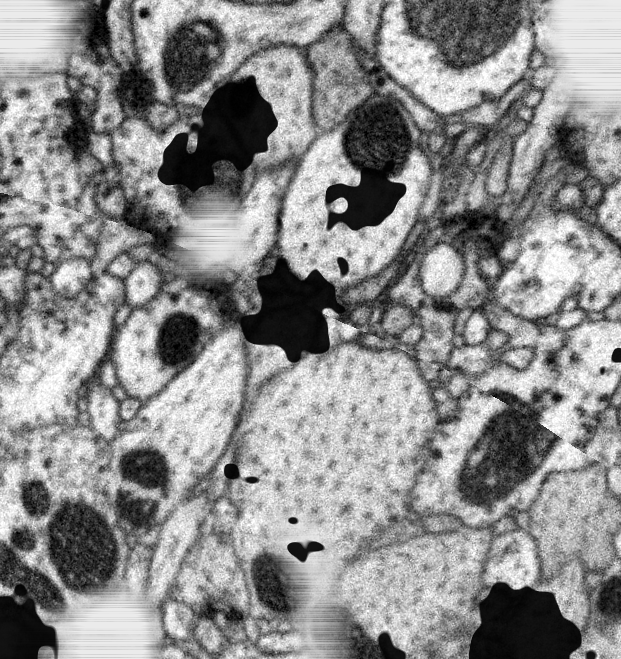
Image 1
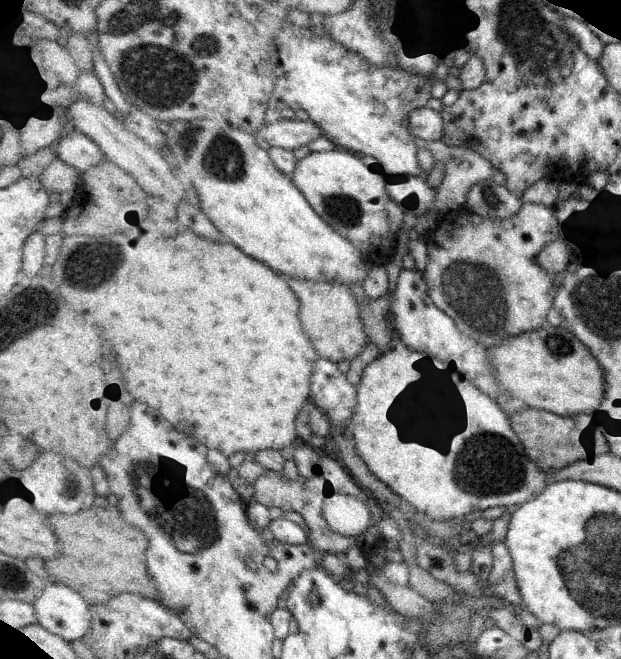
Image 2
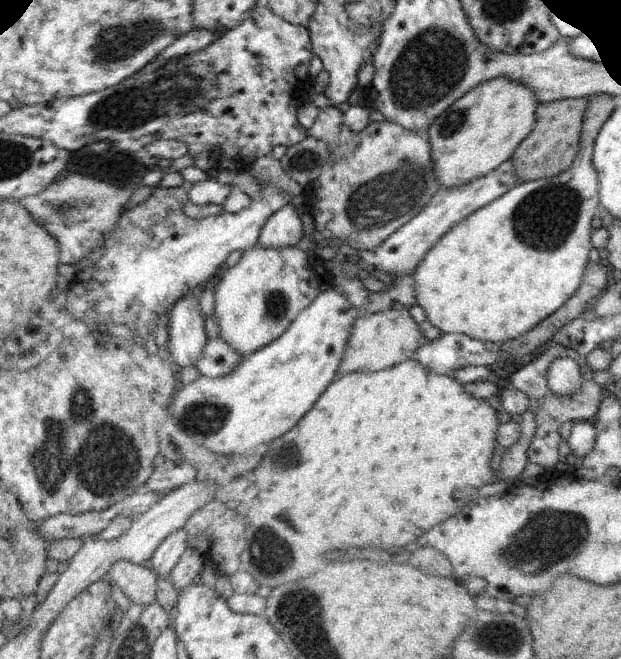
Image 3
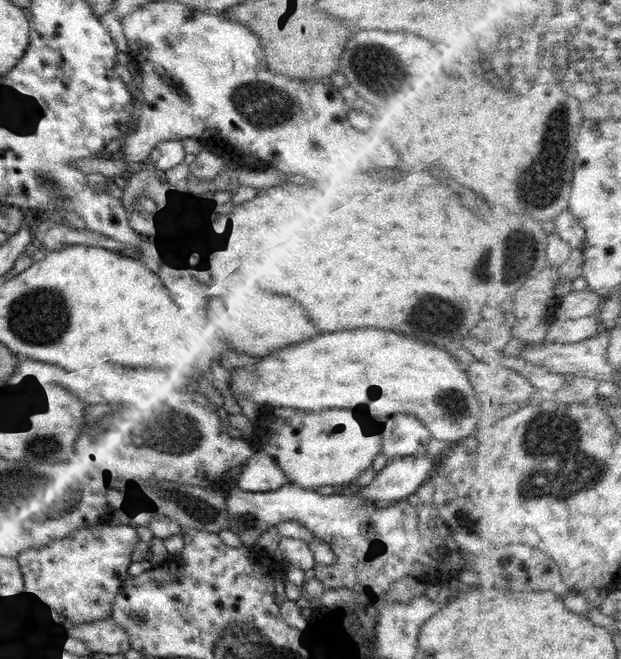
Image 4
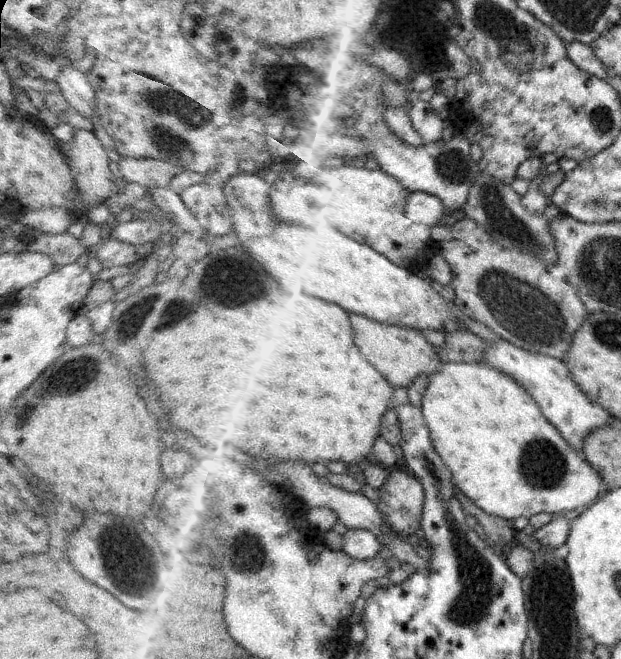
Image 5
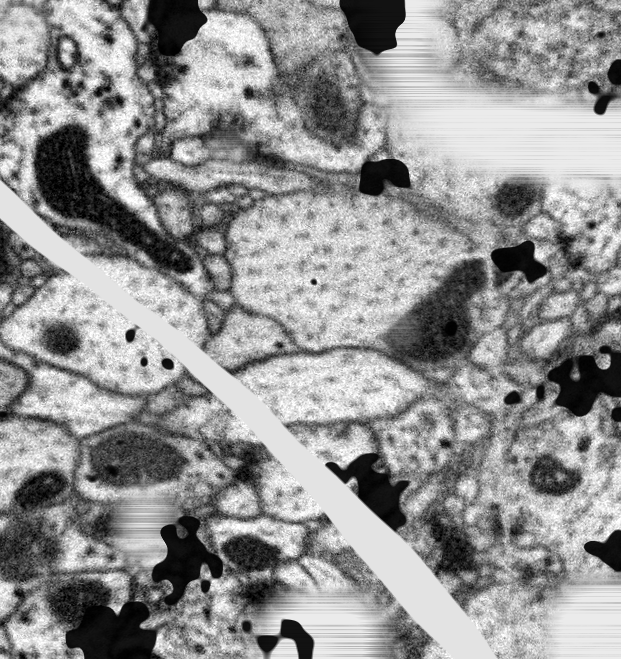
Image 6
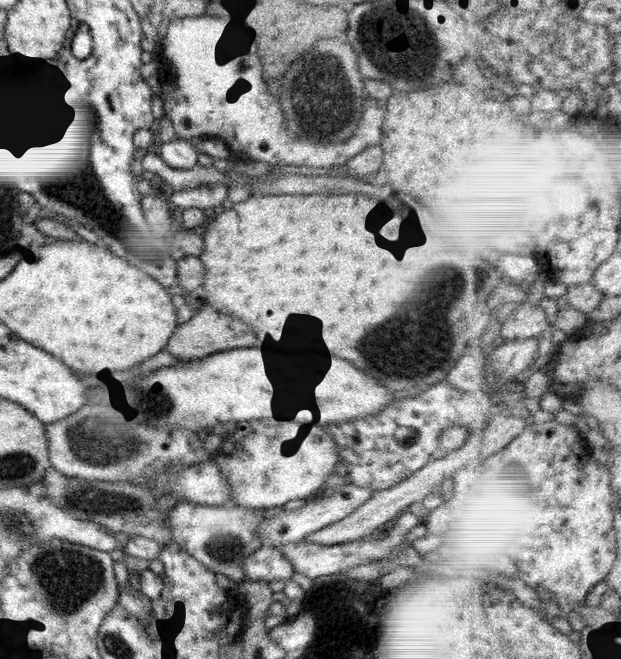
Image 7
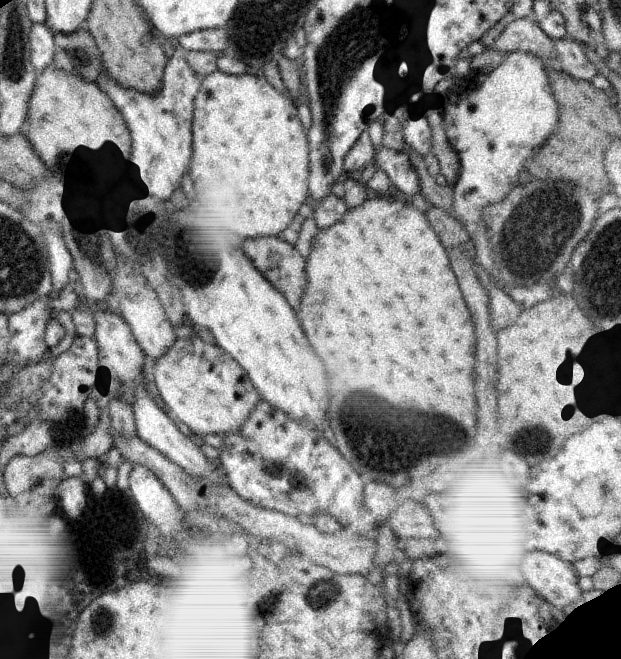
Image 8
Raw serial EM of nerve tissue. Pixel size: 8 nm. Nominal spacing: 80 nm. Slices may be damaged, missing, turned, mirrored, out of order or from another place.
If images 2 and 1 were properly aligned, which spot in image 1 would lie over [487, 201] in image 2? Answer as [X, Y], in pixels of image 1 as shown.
[117, 189]

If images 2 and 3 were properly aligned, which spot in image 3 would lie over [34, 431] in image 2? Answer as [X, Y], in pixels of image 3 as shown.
[433, 655]

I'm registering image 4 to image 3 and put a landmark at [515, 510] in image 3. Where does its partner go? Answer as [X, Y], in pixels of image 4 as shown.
[273, 146]

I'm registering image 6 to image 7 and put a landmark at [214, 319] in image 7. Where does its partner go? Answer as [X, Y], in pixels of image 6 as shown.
[239, 324]

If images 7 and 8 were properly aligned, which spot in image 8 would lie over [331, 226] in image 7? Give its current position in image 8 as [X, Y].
[442, 314]

